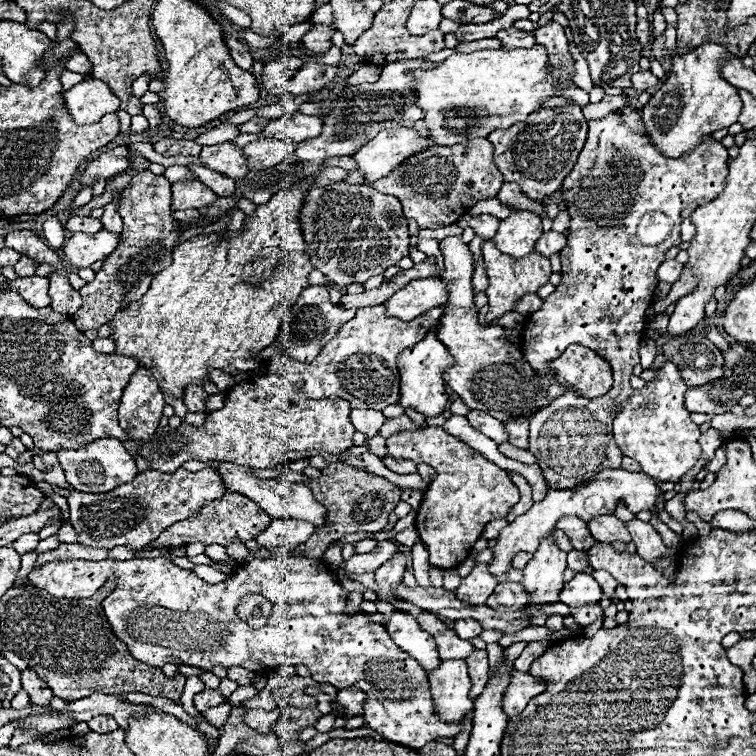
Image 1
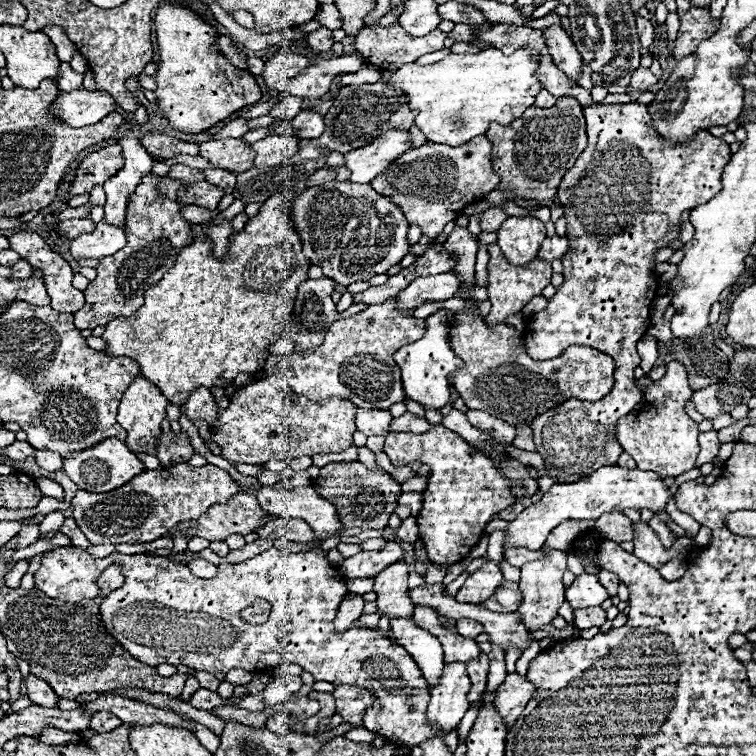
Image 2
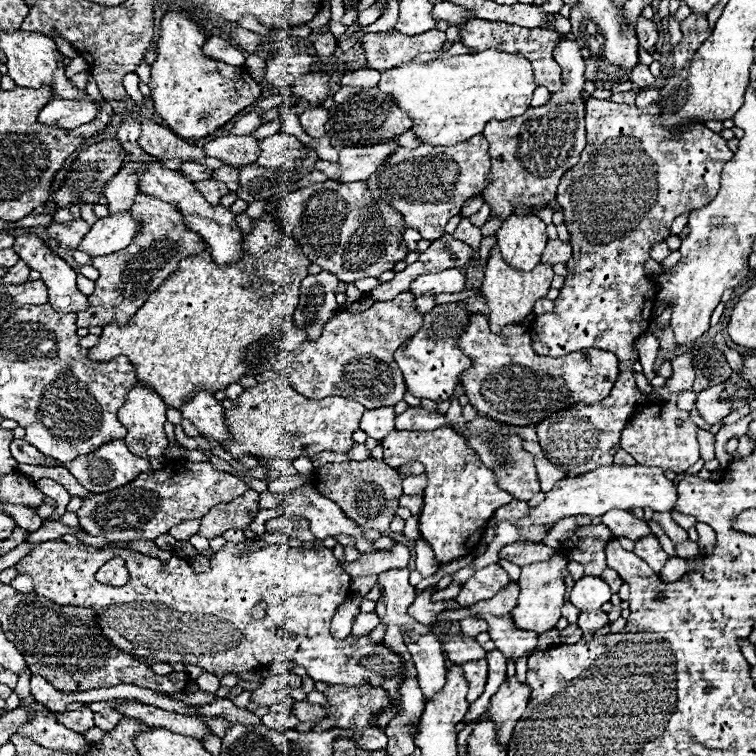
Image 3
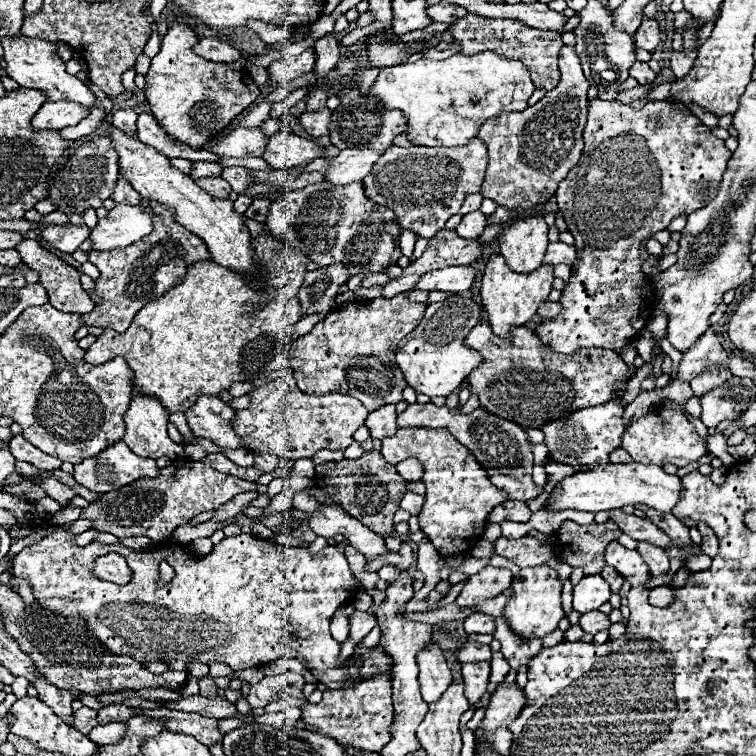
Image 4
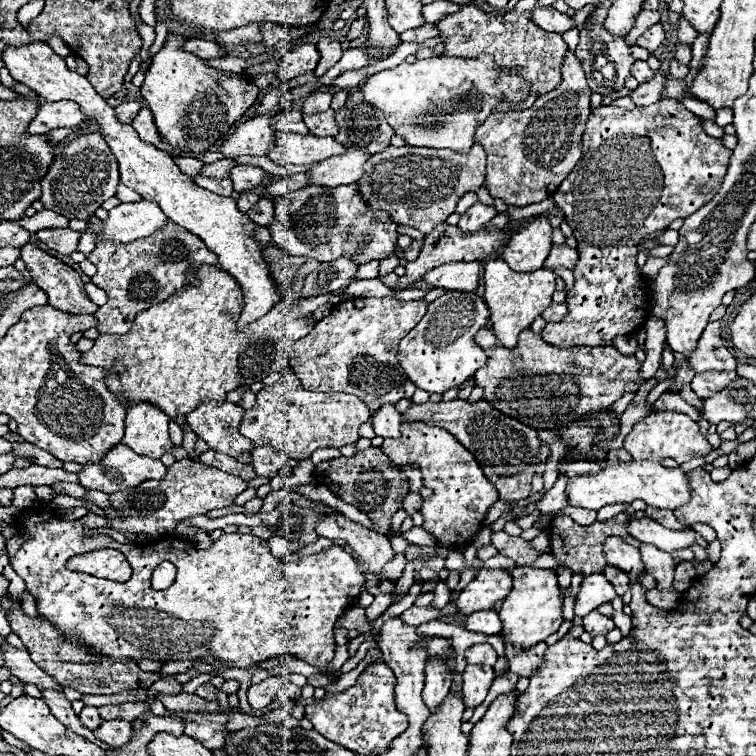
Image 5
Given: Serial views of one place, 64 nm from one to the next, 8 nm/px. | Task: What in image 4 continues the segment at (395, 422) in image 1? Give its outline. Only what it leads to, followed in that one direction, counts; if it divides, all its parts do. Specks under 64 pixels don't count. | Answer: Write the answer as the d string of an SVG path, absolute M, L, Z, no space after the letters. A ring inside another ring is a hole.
M410 404L404 412L398 414L398 428L428 428L438 430L446 428L460 440L466 448L472 450L476 460L488 470L490 480L496 488L508 494L510 500L530 500L542 494L542 488L538 488L532 482L532 468L534 468L534 456L530 452L532 442L526 436L526 430L518 424L512 424L504 418L492 416L490 412L484 412L484 408L476 408L472 414L462 414L460 410L452 410L434 404Z

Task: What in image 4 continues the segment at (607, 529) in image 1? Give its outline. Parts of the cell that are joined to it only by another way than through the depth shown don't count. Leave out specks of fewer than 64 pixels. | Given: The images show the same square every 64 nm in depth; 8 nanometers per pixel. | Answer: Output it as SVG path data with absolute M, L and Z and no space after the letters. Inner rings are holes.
M610 510L610 522L614 522L624 534L628 534L634 540L646 540L652 544L658 544L662 548L672 546L672 540L662 532L656 524L652 524L646 518L638 518L634 514L626 514L622 510Z

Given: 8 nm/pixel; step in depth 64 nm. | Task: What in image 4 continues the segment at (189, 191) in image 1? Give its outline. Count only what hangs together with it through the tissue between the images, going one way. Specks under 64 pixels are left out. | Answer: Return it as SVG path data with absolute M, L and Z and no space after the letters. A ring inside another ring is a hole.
M200 178L200 180L196 180L196 184L214 198L228 198L228 194L230 194L230 186L222 178Z

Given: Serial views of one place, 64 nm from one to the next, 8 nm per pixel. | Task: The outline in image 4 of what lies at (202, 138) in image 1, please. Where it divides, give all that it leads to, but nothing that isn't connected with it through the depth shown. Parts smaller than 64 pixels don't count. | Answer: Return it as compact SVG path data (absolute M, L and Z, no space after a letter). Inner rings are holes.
M260 102L254 110L250 110L250 112L244 116L244 120L242 120L238 126L240 126L240 128L258 128L258 126L268 118L268 114L270 114L270 104Z

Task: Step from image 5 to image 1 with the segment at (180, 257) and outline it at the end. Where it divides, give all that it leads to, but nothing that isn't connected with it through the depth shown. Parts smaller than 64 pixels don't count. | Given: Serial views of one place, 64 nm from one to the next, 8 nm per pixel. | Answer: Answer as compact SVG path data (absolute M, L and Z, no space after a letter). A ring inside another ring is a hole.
M148 170L138 172L120 192L118 212L124 220L124 232L118 248L104 260L102 270L96 272L96 280L80 288L84 304L72 316L80 332L108 324L116 312L140 300L140 296L150 288L156 272L164 270L172 262L172 250L178 244L180 232L176 230L176 220L170 216L170 198L170 182Z

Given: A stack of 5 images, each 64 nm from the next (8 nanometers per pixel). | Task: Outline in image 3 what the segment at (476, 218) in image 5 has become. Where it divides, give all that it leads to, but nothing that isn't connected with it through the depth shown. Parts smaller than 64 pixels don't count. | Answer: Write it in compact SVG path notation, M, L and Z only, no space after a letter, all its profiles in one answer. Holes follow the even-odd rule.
M462 218L462 222L458 224L458 228L456 228L456 232L454 232L452 236L472 248L472 252L474 252L474 254L472 254L472 260L470 260L470 264L472 264L472 262L474 262L474 256L476 256L476 252L478 252L480 240L482 240L480 228L474 228L474 226L470 224L470 218Z

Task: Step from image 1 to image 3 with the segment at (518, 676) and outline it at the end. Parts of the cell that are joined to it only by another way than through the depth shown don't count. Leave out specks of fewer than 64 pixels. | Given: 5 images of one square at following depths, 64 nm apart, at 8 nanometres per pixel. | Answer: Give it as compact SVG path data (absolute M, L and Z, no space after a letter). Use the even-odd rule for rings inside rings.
M508 676L502 682L502 686L498 688L498 692L492 696L488 714L500 726L498 740L502 746L508 744L512 730L514 730L514 724L524 714L528 700L530 700L530 688L528 688L528 684L520 682L516 676Z

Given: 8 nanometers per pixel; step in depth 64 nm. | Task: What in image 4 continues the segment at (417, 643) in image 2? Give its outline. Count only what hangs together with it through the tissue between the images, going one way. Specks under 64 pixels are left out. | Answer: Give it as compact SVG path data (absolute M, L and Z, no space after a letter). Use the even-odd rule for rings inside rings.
M430 642L418 652L416 662L420 670L418 680L420 680L422 698L426 702L436 702L452 682L452 672L444 660L444 652L440 650L438 644Z

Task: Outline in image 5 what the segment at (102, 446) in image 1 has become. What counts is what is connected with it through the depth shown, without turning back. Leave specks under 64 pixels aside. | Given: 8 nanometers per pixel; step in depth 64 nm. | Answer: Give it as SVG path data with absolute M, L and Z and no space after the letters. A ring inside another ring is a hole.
M116 444L102 456L102 460L98 464L90 464L90 462L84 464L82 470L78 472L78 478L80 478L80 486L84 486L88 490L100 490L100 492L112 494L112 492L122 492L124 488L142 484L144 480L162 480L164 474L166 474L166 466L160 460L140 456L140 454L132 452L128 446Z

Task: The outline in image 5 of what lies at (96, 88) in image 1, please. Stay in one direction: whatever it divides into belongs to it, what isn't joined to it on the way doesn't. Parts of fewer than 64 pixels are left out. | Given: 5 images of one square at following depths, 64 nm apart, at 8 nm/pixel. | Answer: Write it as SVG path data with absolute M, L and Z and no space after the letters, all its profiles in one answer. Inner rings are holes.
M72 100L42 102L36 118L28 126L28 134L48 134L54 128L74 128L84 118L80 106Z

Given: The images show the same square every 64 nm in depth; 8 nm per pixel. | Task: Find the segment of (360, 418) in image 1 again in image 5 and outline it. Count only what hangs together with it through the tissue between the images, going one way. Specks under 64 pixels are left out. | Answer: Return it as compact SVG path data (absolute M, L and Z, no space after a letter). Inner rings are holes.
M384 404L384 408L372 412L372 426L376 436L382 438L396 438L400 436L400 412L396 412L396 408L392 404Z

